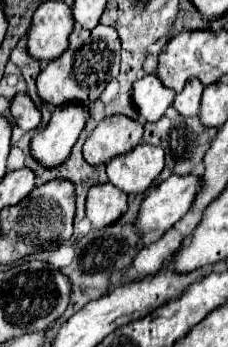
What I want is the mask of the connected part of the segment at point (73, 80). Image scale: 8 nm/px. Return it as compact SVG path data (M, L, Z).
M98 24L92 30L84 30L82 26L76 26L70 34L70 46L60 56L54 58L36 80L38 94L44 102L60 106L68 102L78 102L84 106L90 106L106 88L106 84L116 78L120 72L120 36L112 26Z

